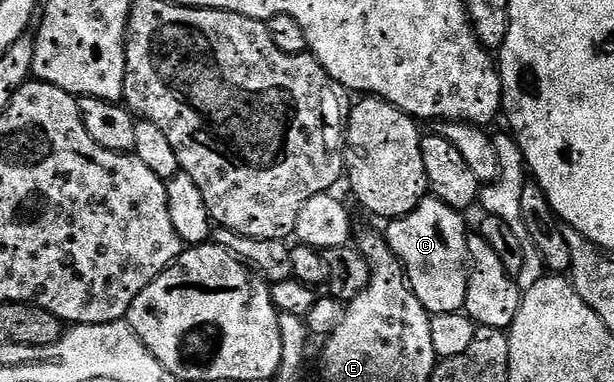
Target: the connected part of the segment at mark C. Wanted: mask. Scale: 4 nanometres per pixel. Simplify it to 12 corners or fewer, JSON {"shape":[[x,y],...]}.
{"shape":[[427,195],[384,229],[431,315],[466,307],[471,234]]}

